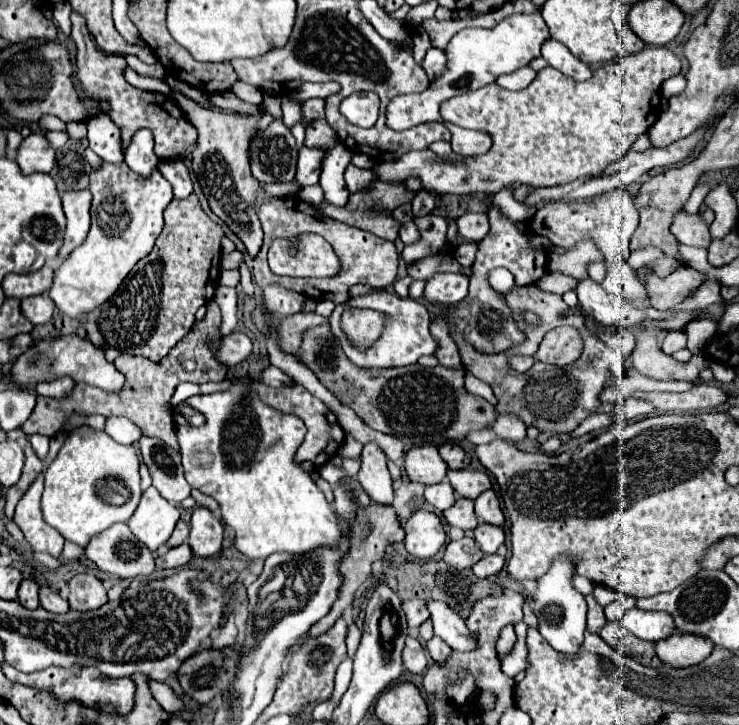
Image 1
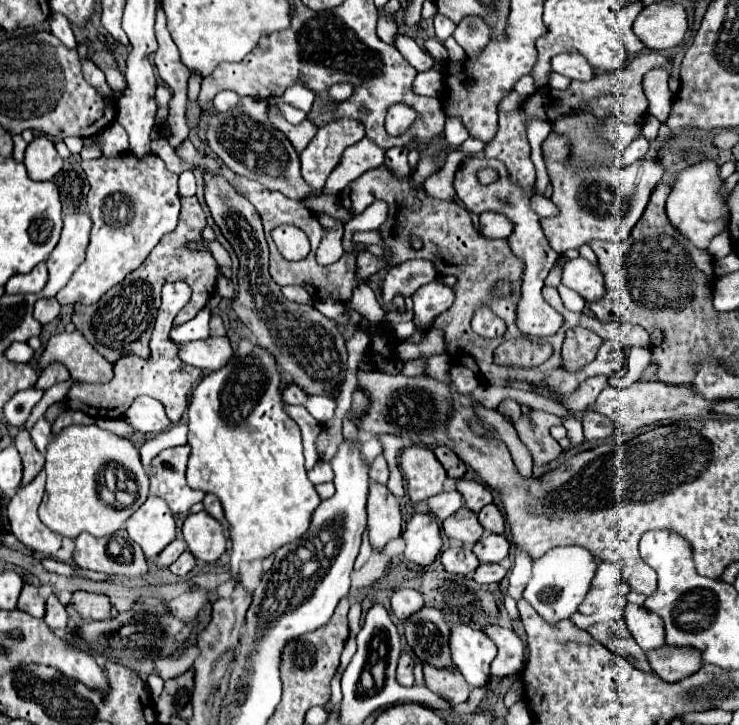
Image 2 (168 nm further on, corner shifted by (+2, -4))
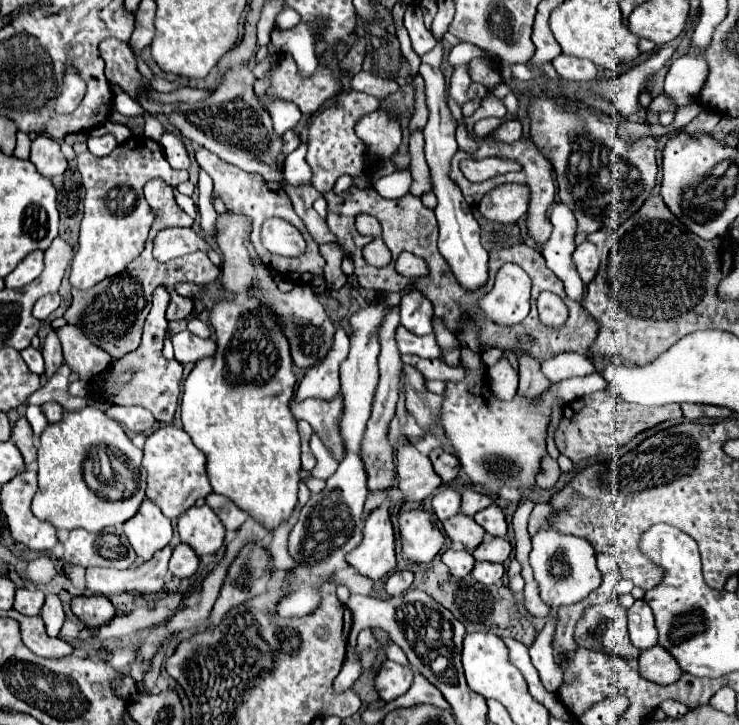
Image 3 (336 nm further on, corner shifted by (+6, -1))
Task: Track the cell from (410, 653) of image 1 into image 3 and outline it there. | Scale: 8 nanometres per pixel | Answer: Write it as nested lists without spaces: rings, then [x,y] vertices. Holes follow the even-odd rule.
[[[387,659],[375,677],[375,689],[381,699],[393,701],[411,687],[411,681],[413,681],[411,667],[403,667]]]

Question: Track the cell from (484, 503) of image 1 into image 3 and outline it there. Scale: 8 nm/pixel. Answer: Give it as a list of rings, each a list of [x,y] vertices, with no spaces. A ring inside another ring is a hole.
[[[493,503],[489,507],[485,507],[483,511],[477,511],[475,521],[493,537],[505,537],[507,535],[507,523],[505,523],[505,515],[503,511]]]

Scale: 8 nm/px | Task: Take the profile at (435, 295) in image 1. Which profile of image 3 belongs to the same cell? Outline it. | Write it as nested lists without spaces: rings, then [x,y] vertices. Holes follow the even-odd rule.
[[[411,291],[401,299],[401,325],[415,335],[433,333],[433,303],[421,293]]]

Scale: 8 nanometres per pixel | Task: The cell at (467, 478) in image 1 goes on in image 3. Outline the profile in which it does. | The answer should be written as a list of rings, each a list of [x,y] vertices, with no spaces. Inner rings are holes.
[[[465,487],[461,495],[463,495],[461,513],[465,513],[465,515],[475,515],[475,511],[481,511],[481,509],[485,509],[485,507],[489,507],[493,503],[493,499],[489,495],[479,493],[479,491],[471,489],[471,487]]]

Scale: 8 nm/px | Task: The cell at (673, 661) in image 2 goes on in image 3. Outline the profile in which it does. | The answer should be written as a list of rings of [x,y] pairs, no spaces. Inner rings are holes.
[[[653,645],[653,647],[645,649],[645,651],[641,651],[639,673],[645,679],[649,679],[649,681],[653,681],[657,685],[671,685],[683,675],[679,663],[661,645]]]

